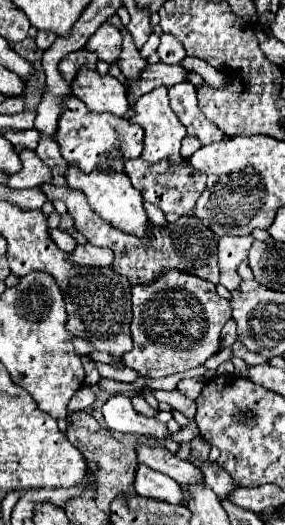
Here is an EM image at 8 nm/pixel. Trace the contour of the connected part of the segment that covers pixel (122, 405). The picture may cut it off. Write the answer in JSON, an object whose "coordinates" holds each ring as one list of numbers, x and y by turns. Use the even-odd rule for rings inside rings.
{"coordinates":[[121,394,111,396,103,406,103,418,105,418,105,424,109,430,123,432,123,434,151,436,151,438,159,440,169,452,173,452,173,454,179,452,179,444,169,440,171,432,167,430,167,424,139,414,131,406,131,400,127,396,121,396]]}

